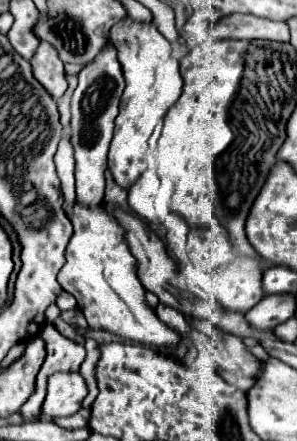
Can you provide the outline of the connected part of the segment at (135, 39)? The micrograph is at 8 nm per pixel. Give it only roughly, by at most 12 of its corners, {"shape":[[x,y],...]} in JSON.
{"shape":[[154,23],[110,33],[126,89],[108,169],[128,191],[182,77]]}

